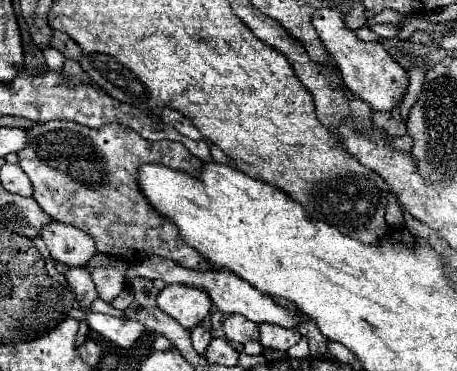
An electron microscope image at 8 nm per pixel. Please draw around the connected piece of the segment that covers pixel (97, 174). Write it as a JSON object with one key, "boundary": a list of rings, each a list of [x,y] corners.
{"boundary":[[[48,121],[34,125],[28,129],[28,147],[18,151],[20,167],[30,177],[34,185],[34,199],[38,205],[56,221],[74,225],[82,231],[86,231],[98,247],[98,253],[106,253],[124,261],[138,261],[150,255],[158,255],[170,261],[180,263],[186,269],[192,271],[206,271],[212,269],[212,265],[194,249],[188,247],[178,233],[178,227],[154,211],[154,207],[148,203],[148,199],[142,195],[138,187],[138,169],[144,163],[160,163],[166,167],[172,167],[174,171],[184,173],[198,173],[202,171],[202,161],[188,153],[180,143],[172,141],[146,141],[130,127],[124,127],[120,123],[108,123],[100,129],[92,129],[86,125],[78,125],[72,121]]]}

